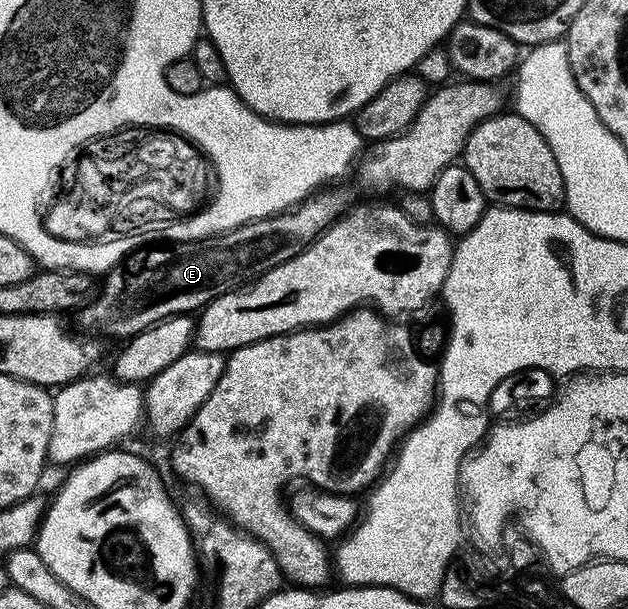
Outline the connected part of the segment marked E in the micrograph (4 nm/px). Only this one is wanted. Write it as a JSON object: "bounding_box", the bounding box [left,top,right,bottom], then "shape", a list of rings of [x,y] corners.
{"bounding_box":[81,189,348,341],"shape":[[[334,189],[319,190],[310,198],[302,200],[296,209],[284,211],[280,215],[273,215],[267,219],[258,219],[255,223],[245,223],[243,227],[225,231],[222,235],[214,235],[211,239],[201,239],[195,243],[150,245],[145,249],[130,252],[117,267],[106,272],[104,276],[106,284],[103,287],[101,284],[97,294],[81,308],[83,325],[90,330],[87,332],[95,336],[111,335],[112,338],[118,339],[117,341],[125,341],[131,335],[139,335],[144,329],[156,325],[162,319],[170,318],[171,315],[197,312],[216,297],[234,291],[243,283],[255,279],[257,275],[263,275],[271,267],[296,257],[327,227],[335,223],[347,210],[348,203],[342,200],[340,192],[330,190]]]}

